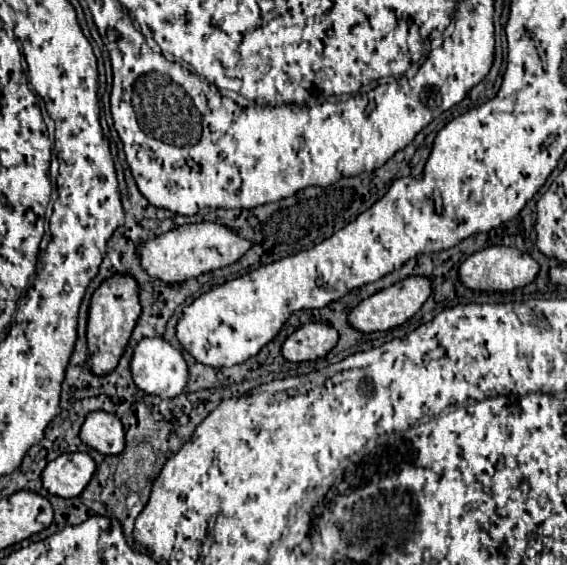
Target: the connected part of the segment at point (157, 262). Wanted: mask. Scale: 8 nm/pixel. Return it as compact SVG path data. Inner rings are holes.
M214 222L190 224L178 230L170 230L170 234L162 234L162 238L154 238L154 242L142 242L138 246L142 268L154 278L166 278L166 282L184 282L188 278L196 278L208 270L224 268L238 258L252 246L252 242L240 238L226 226Z

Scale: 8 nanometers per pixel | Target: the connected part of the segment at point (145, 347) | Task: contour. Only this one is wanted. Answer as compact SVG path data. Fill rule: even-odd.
M142 338L132 354L130 360L130 372L132 372L132 380L134 384L152 396L160 396L160 398L176 398L184 392L186 382L188 382L188 366L182 358L182 354L168 344L164 338Z

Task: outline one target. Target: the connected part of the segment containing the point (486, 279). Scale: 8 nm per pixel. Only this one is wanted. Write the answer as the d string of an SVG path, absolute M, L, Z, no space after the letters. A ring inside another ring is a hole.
M508 246L484 248L468 256L458 268L460 282L470 290L482 290L482 292L506 292L506 290L522 288L530 284L536 278L536 274L538 274L536 260L530 254L520 252L516 248L508 248Z

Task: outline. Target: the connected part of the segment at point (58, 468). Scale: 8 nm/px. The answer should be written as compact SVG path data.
M84 452L60 454L56 460L46 464L42 472L42 484L54 496L74 498L86 488L94 470L94 460Z

